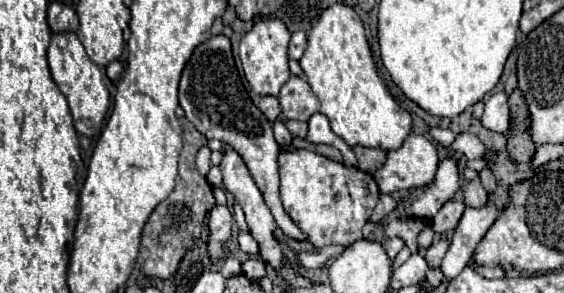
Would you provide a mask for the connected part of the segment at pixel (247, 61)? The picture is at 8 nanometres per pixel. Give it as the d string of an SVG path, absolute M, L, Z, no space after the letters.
M269 18L269 20L259 20L253 24L253 28L243 36L241 46L239 46L239 56L241 56L241 64L245 70L245 78L251 84L253 92L261 94L261 96L277 96L281 86L289 80L291 72L289 72L289 64L287 64L287 44L289 44L289 30L287 26L277 20L277 18Z

